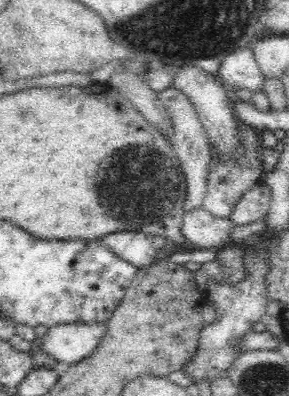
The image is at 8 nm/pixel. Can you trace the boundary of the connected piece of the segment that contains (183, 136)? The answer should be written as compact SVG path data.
M171 86L163 91L158 92L158 97L169 111L172 118L173 138L171 138L171 148L175 151L175 155L180 161L184 176L186 177L186 194L183 209L189 212L194 208L201 207L203 198L206 197L207 180L209 175L211 150L208 144L208 138L205 129L202 127L195 107L189 101L189 97L183 94L181 90Z

